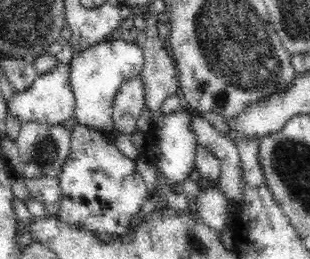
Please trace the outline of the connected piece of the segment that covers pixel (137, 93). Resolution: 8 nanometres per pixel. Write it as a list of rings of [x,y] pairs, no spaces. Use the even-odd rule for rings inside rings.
[[[141,74],[131,77],[123,83],[112,104],[114,130],[121,134],[133,134],[138,131],[137,120],[146,107],[145,85]]]

